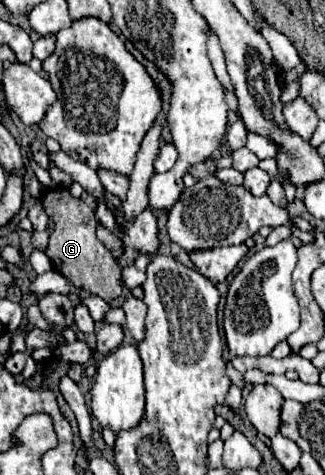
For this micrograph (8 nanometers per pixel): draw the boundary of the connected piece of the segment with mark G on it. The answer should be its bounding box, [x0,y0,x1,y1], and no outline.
[41,186,121,300]

